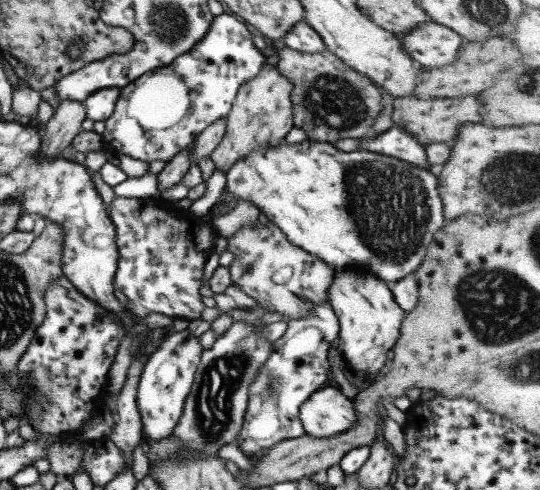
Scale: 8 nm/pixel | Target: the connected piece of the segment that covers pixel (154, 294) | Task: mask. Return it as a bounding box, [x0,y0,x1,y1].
[107,196,218,322]

